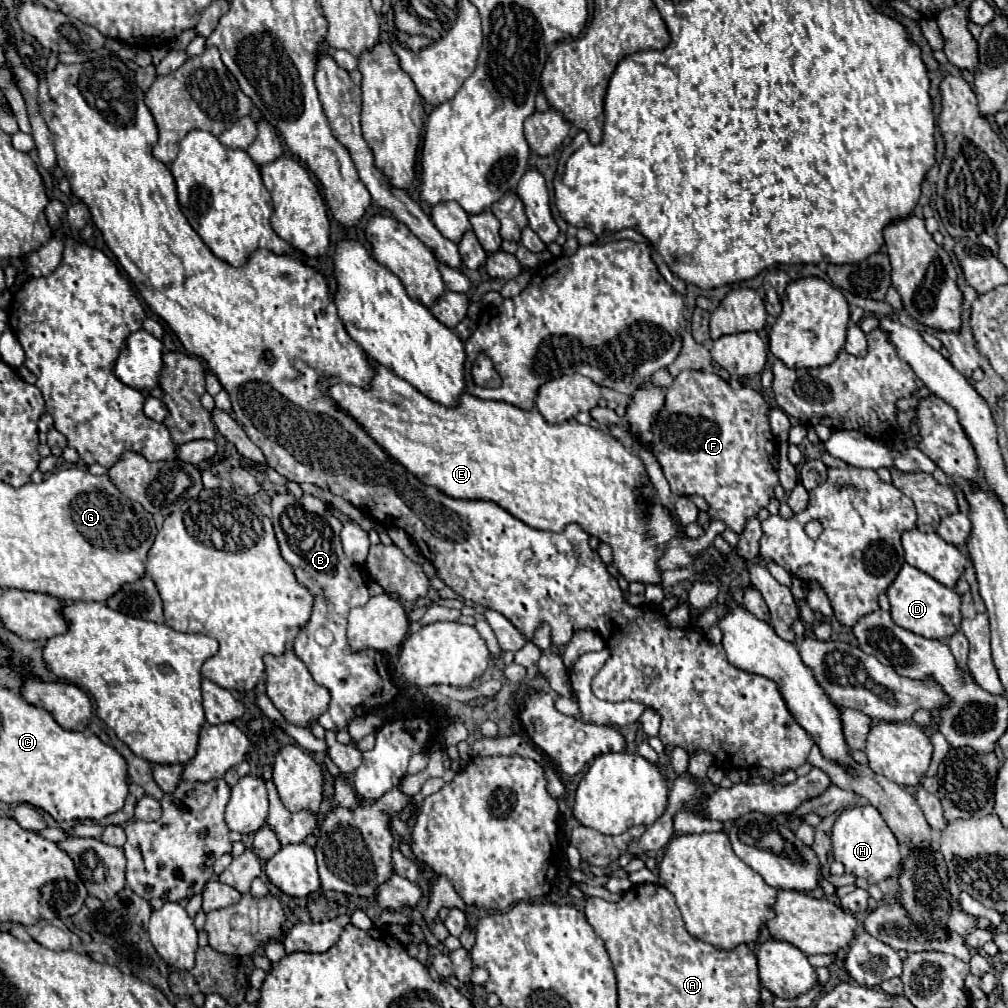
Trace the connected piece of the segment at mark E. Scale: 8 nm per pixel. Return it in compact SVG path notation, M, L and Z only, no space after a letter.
M372 360L372 364L376 368L376 376L370 390L336 384L330 388L330 396L420 482L436 486L452 498L492 500L536 530L560 532L566 524L578 522L590 536L596 536L612 546L614 566L628 582L654 586L662 584L658 560L664 556L668 542L682 534L682 524L678 522L674 510L658 502L656 488L650 482L644 462L632 450L624 448L612 434L578 424L576 420L548 424L536 408L522 410L508 402L480 400L470 394L462 396L458 408L446 408L420 394L414 386L378 362Z

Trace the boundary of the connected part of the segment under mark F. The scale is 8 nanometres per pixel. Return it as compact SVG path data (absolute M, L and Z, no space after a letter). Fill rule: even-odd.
M684 370L680 372L672 386L666 388L666 400L664 400L664 406L662 410L656 414L656 420L652 424L652 454L658 458L662 470L664 470L664 476L670 484L670 490L674 496L702 496L708 504L710 504L710 510L706 514L700 514L698 516L698 522L708 526L712 520L722 520L730 530L734 532L742 532L744 530L744 524L750 516L756 516L760 508L766 508L768 506L768 500L770 496L774 494L774 486L778 484L778 460L776 460L776 438L772 436L770 432L770 424L768 424L768 412L770 412L770 406L768 402L762 398L760 392L752 390L752 388L740 388L740 390L734 390L728 386L726 380L722 380L720 376L716 374L706 374L706 372L696 372L696 370Z

